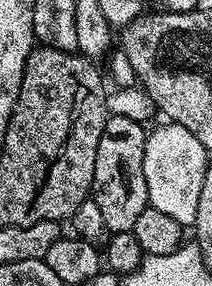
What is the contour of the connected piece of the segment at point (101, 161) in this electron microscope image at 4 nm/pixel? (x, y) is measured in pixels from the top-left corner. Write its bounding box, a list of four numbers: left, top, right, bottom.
[92,114,148,234]

